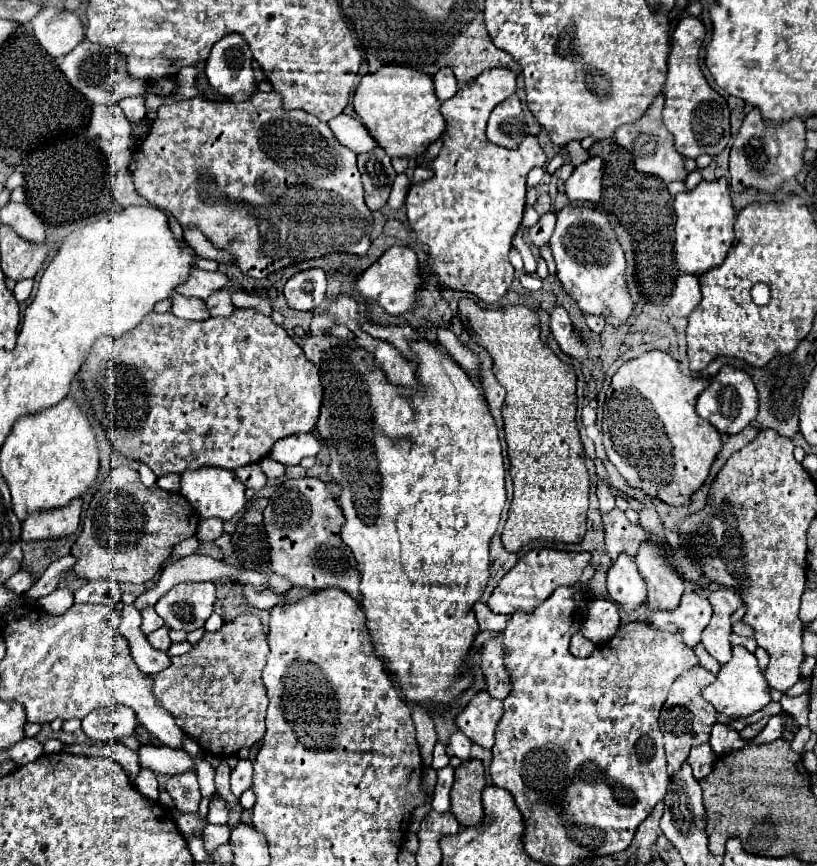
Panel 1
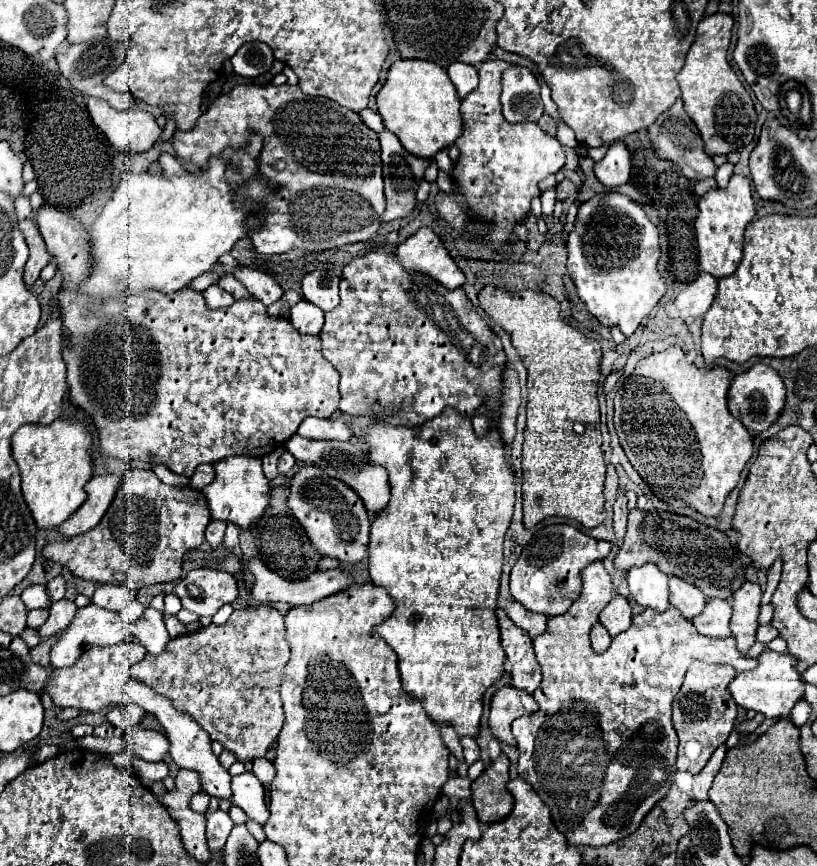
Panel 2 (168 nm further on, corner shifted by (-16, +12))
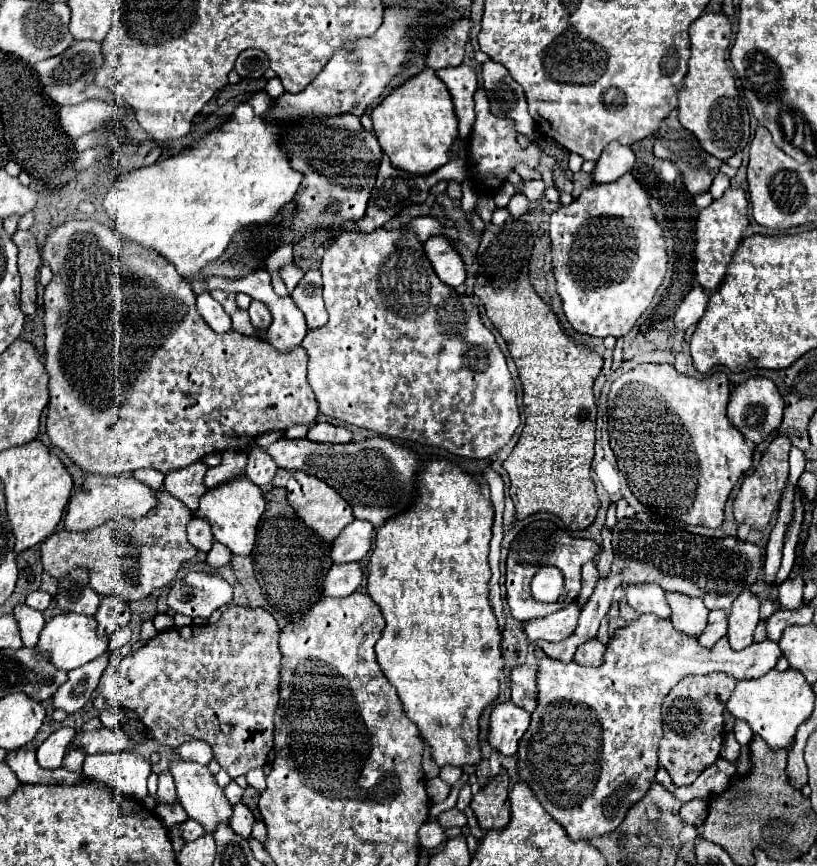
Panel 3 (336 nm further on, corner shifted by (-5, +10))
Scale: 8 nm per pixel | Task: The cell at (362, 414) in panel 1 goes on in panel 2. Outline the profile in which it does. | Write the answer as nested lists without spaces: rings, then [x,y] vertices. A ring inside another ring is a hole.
[[[446,408],[436,420],[430,420],[430,422],[422,424],[420,428],[406,428],[406,426],[400,428],[400,426],[392,426],[392,424],[386,424],[384,420],[376,418],[374,426],[368,428],[368,432],[366,432],[366,442],[370,444],[370,464],[384,466],[388,470],[390,486],[392,486],[392,496],[390,496],[386,510],[380,516],[376,516],[372,522],[368,552],[370,552],[372,584],[382,586],[394,598],[396,610],[380,628],[376,628],[376,632],[388,642],[388,646],[398,656],[398,670],[402,676],[400,680],[402,680],[404,692],[410,698],[422,702],[428,718],[432,718],[432,722],[438,726],[452,726],[460,738],[462,736],[476,738],[478,728],[480,728],[480,716],[482,716],[482,696],[496,680],[502,678],[504,660],[506,660],[502,644],[500,644],[500,628],[498,628],[498,620],[496,620],[496,598],[498,598],[502,564],[504,564],[502,542],[504,542],[504,534],[510,526],[512,512],[514,512],[514,470],[506,464],[508,452],[502,444],[498,430],[490,430],[484,438],[478,438],[474,434],[472,420],[458,416],[458,412],[452,408]]]

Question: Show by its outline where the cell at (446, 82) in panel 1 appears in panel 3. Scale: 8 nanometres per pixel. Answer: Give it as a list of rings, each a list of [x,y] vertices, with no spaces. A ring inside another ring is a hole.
[[[461,64],[457,68],[441,68],[437,76],[451,92],[455,114],[459,120],[459,134],[465,140],[471,134],[473,126],[473,94],[477,90],[477,74],[473,72],[473,68]]]

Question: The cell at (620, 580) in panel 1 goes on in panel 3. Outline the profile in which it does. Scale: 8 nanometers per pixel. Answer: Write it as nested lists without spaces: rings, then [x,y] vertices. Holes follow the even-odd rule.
[[[631,584],[625,588],[627,602],[641,614],[657,614],[669,618],[669,606],[665,602],[665,590],[657,584]]]

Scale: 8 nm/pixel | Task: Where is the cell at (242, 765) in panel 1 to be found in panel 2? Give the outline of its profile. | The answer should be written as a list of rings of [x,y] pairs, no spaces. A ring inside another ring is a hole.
[[[244,772],[240,776],[232,778],[232,804],[240,806],[248,818],[252,818],[258,824],[266,824],[270,810],[264,802],[264,786],[262,782],[254,776],[254,772]]]

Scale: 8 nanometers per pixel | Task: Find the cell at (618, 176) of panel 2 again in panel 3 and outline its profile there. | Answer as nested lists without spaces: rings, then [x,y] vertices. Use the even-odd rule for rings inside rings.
[[[611,142],[605,146],[603,154],[595,162],[591,178],[597,184],[609,184],[627,174],[633,168],[633,164],[635,164],[633,150],[619,142]]]

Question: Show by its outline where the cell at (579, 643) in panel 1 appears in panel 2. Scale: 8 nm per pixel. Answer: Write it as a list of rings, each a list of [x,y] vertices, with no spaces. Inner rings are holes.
[[[596,624],[590,632],[590,642],[592,642],[594,652],[604,652],[610,646],[612,638],[610,638],[610,634],[606,632],[606,628],[602,624]]]

